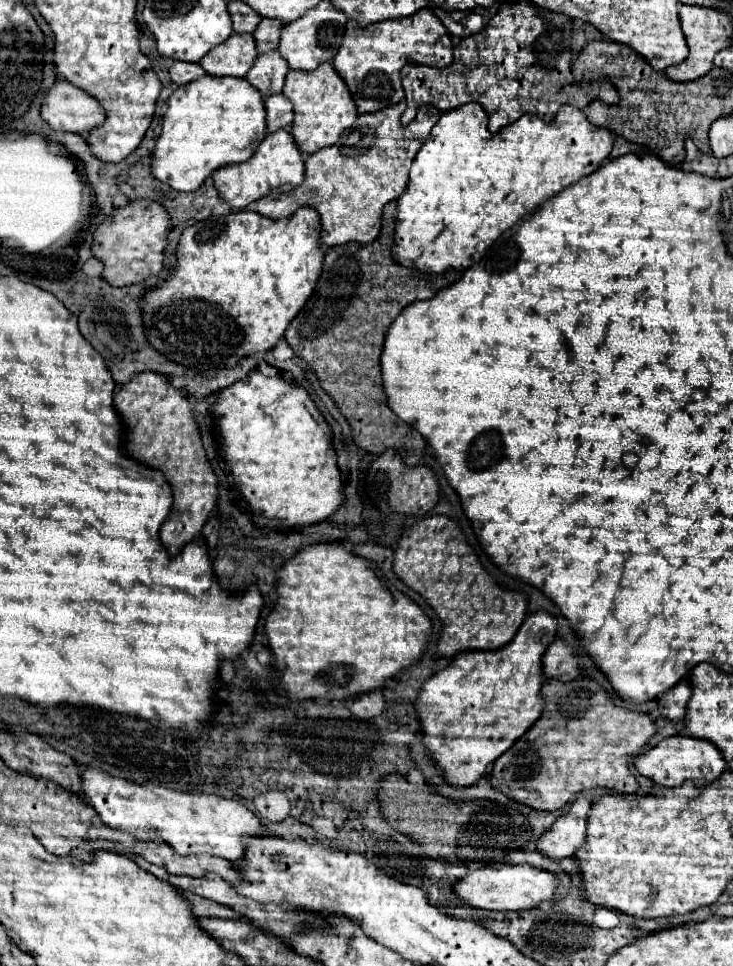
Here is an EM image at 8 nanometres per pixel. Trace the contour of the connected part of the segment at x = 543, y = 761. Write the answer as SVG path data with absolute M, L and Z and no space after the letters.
M587 677L569 683L563 683L559 679L547 679L541 693L545 697L545 709L537 723L493 763L493 787L537 811L563 809L573 795L597 787L607 787L619 793L635 793L639 789L639 783L631 773L629 765L633 757L637 757L647 741L657 733L655 721L647 713L613 705L613 695L605 691L601 683Z

